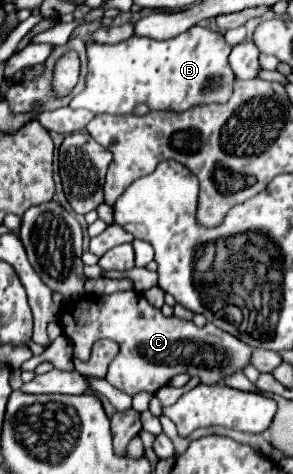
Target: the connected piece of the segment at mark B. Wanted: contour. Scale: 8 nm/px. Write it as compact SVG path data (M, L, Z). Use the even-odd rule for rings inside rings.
M192 26L184 34L162 42L132 36L114 45L88 44L86 86L72 98L70 108L86 108L94 114L130 114L136 104L172 112L212 102L222 104L230 98L234 84L228 48L220 32L202 26Z

